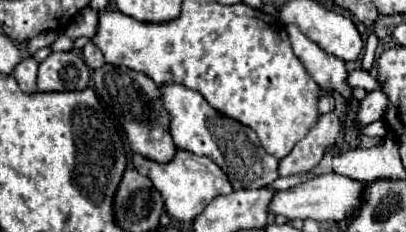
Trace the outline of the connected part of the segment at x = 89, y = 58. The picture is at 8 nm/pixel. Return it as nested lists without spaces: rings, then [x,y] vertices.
[[[88,42],[84,48],[82,48],[82,54],[84,54],[84,60],[90,68],[102,68],[106,64],[104,60],[104,54],[102,50],[94,44],[94,42]]]

